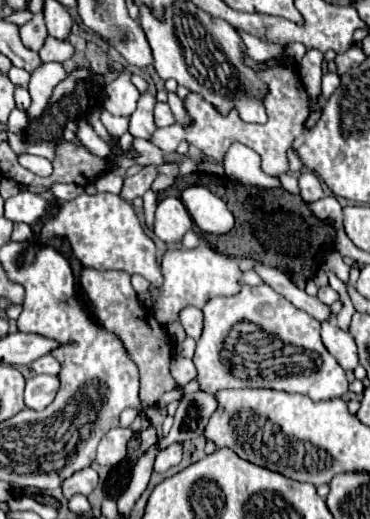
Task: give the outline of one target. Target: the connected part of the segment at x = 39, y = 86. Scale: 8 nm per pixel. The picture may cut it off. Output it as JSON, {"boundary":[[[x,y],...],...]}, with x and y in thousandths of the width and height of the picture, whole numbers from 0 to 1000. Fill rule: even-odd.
{"boundary":[[[119,121],[108,137],[86,141],[76,175],[86,183],[86,202],[76,206],[76,229],[108,229],[119,218],[119,206],[141,183],[141,171],[178,148],[178,137],[168,133],[162,121]]]}

